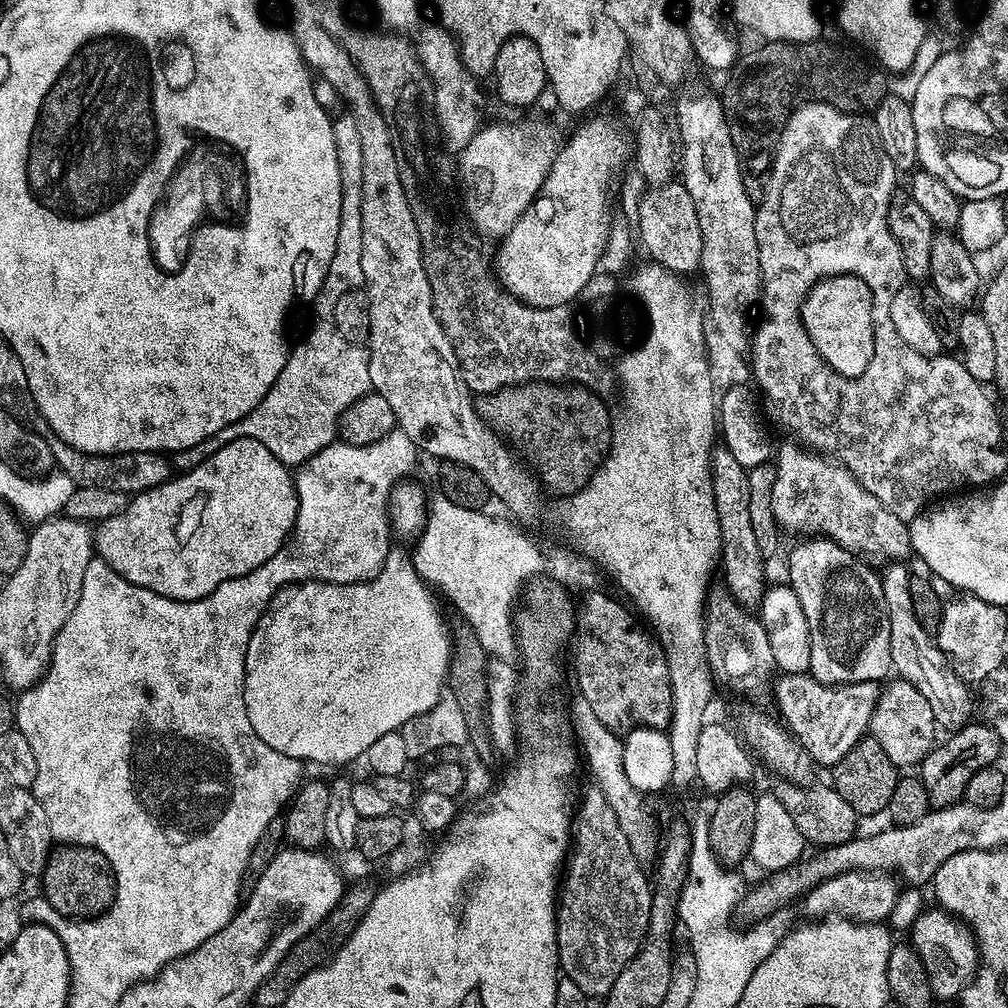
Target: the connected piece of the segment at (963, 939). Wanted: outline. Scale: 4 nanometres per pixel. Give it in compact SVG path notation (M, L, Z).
M931 906L912 924L912 937L910 943L912 948L918 954L922 965L925 967L926 974L929 975L932 995L937 1001L953 1000L955 1001L963 992L967 984L973 983L976 979L976 972L980 969L980 944L977 941L972 929L964 921L956 916L951 916L949 912L944 911L943 907Z

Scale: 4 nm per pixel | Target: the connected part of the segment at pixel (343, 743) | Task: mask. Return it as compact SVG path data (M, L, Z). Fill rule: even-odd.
M393 559L385 564L384 569L373 580L363 580L360 584L323 584L320 580L310 580L307 584L293 587L279 593L278 599L271 605L270 611L261 616L252 631L252 637L246 650L246 666L244 667L244 701L246 714L250 718L250 726L254 726L254 734L266 742L278 754L286 754L286 758L294 758L301 762L309 760L312 764L348 764L351 760L363 757L382 738L382 734L399 732L406 722L431 710L440 697L445 695L448 683L448 667L452 662L453 637L448 636L448 624L436 605L433 589L420 579L411 559Z

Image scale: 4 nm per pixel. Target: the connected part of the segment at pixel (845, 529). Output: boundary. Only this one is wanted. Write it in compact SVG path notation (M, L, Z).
M799 443L784 444L774 456L776 477L774 478L774 494L772 495L772 516L785 533L804 532L800 534L815 534L820 538L832 540L842 546L847 552L854 552L861 557L881 556L884 562L907 561L912 552L908 537L908 524L899 520L874 494L870 494L860 485L858 478L845 464L829 458L815 450L809 450Z

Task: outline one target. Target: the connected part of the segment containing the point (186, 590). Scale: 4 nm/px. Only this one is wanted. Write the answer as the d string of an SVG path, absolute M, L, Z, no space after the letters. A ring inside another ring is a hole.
M245 436L234 438L234 442L226 442L226 446L222 446L222 450L210 454L210 458L206 458L198 466L181 471L181 473L181 476L173 475L164 483L154 486L150 490L135 493L129 499L128 505L118 514L114 514L114 518L106 518L102 521L102 526L97 527L94 532L94 552L99 559L107 562L119 576L126 578L126 582L130 582L134 586L142 586L154 594L162 594L162 598L171 600L201 600L214 590L218 590L218 586L222 586L222 582L230 582L230 578L250 574L250 570L258 570L258 566L262 566L262 562L266 562L270 558L274 558L274 554L278 554L278 550L284 545L285 540L292 535L300 499L296 493L296 482L289 465L274 458L274 454L270 454L270 450L266 450L266 446L262 446L262 442Z

